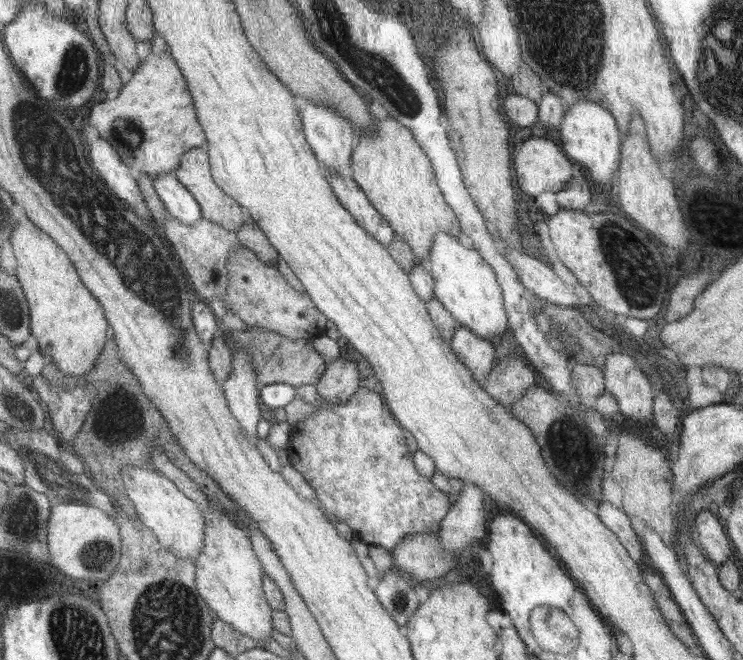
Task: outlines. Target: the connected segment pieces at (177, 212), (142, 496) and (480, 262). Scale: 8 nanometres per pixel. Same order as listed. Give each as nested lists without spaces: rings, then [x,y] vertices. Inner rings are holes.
[[[163,172],[155,180],[155,188],[167,206],[167,212],[187,226],[197,226],[205,214],[197,196],[179,180],[175,172]]]
[[[127,466],[121,472],[121,476],[125,482],[127,496],[135,504],[141,522],[159,536],[161,546],[179,558],[197,560],[201,556],[201,550],[205,550],[205,534],[207,534],[207,518],[201,506],[193,498],[189,498],[173,480],[165,478],[157,470]]]
[[[439,232],[435,240],[437,242],[433,246],[433,254],[429,256],[429,264],[415,260],[411,270],[411,280],[417,294],[427,302],[439,298],[443,306],[477,336],[499,340],[505,332],[511,330],[511,322],[505,306],[505,290],[497,270],[487,262],[487,258],[481,256],[477,248],[471,248],[467,240],[459,240],[447,232]]]

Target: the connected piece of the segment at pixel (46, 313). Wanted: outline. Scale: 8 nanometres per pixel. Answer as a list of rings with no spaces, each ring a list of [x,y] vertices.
[[[27,214],[21,218],[23,220],[17,222],[9,242],[13,244],[17,260],[17,278],[21,280],[31,304],[31,346],[37,346],[47,362],[53,360],[65,376],[89,374],[97,368],[97,362],[109,344],[107,330],[111,324],[105,316],[105,308],[85,286],[65,248],[59,246],[45,230],[37,228]]]

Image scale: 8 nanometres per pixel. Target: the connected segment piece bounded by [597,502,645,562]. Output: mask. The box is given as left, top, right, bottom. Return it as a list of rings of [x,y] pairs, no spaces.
[[[603,502],[599,506],[597,514],[615,532],[615,536],[621,540],[621,544],[625,544],[625,548],[629,550],[629,554],[639,562],[645,556],[645,546],[643,546],[641,536],[637,536],[637,532],[631,528],[629,514],[623,508],[613,506],[609,502]]]

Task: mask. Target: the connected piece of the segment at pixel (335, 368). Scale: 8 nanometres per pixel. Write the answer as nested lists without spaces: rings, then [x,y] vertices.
[[[343,358],[343,360],[329,364],[317,388],[319,388],[321,398],[327,404],[339,406],[339,404],[347,404],[361,390],[359,382],[361,382],[361,374],[359,374],[357,362]]]

